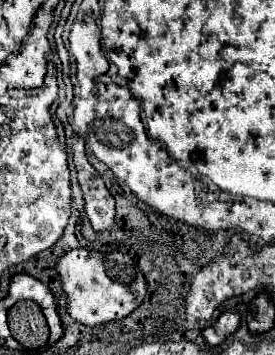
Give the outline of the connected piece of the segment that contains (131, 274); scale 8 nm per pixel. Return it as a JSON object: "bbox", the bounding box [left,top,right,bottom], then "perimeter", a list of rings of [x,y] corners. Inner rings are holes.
{"bbox":[56,248,146,326],"perimeter":[[[74,248],[58,258],[56,270],[68,298],[68,314],[86,326],[98,326],[128,316],[142,304],[146,294],[146,280],[140,268],[128,254],[122,252],[102,254],[88,248]]]}

